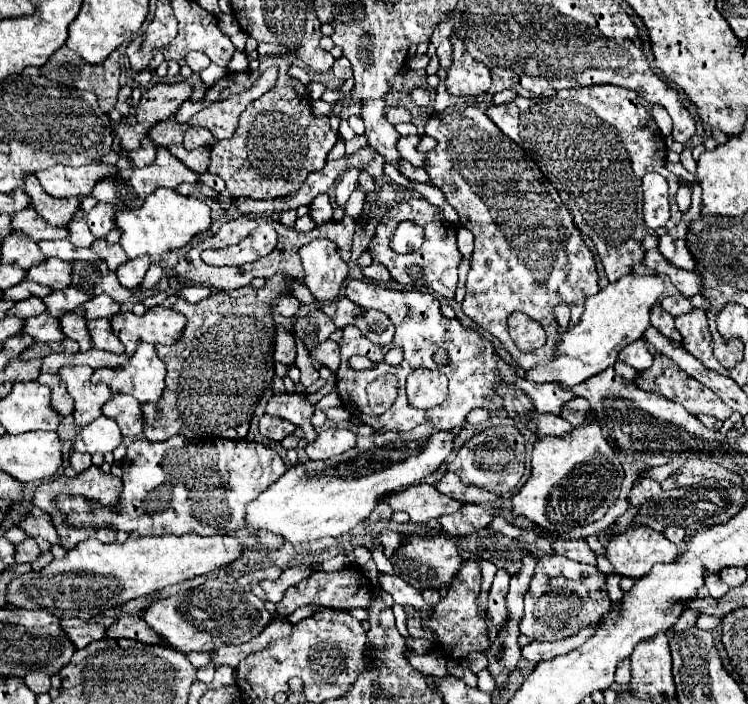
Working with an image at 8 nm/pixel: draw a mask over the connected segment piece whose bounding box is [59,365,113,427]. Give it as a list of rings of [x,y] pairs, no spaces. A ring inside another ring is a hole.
[[[67,367],[61,369],[59,375],[65,381],[69,395],[75,399],[75,423],[79,427],[89,425],[101,415],[101,407],[113,397],[111,389],[107,389],[103,383],[91,383],[91,367]]]

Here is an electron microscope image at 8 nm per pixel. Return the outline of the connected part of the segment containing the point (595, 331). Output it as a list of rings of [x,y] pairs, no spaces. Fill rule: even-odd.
[[[633,273],[631,277],[623,277],[617,283],[607,285],[597,295],[587,297],[581,321],[572,329],[567,328],[567,333],[563,333],[561,341],[555,343],[553,359],[529,369],[525,373],[525,379],[537,383],[565,383],[567,387],[573,387],[601,373],[603,369],[607,369],[617,361],[617,355],[623,347],[643,337],[649,325],[649,309],[659,299],[663,289],[665,285],[661,277]],[[631,285],[647,285],[647,287],[643,287],[641,295],[637,295],[639,291],[633,293]]]

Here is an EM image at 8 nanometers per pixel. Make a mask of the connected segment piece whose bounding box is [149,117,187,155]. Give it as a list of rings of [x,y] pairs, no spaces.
[[[171,117],[171,121],[161,121],[159,125],[155,125],[155,129],[151,129],[149,137],[153,139],[155,147],[165,147],[175,155],[175,135],[183,145],[185,129],[187,129],[187,125],[177,125],[175,117]]]

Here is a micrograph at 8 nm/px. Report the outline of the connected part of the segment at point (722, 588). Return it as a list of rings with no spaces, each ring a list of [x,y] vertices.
[[[715,575],[715,577],[707,577],[705,587],[709,589],[709,595],[711,595],[713,599],[719,599],[719,597],[723,597],[723,595],[729,591],[729,587],[727,587],[717,575]]]

